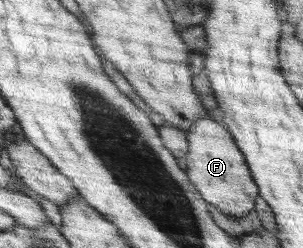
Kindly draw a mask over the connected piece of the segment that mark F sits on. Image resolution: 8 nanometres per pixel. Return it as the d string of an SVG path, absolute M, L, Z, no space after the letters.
M202 117L193 122L193 127L186 135L189 143L185 156L186 174L200 193L200 197L228 216L239 217L253 210L259 197L257 184L254 182L243 152L237 147L223 123L213 118Z

